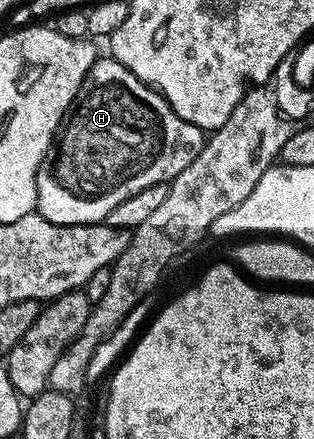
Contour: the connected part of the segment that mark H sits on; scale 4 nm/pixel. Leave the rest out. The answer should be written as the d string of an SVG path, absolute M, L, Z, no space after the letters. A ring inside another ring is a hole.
M99 58L89 71L89 76L83 82L83 86L79 90L79 94L67 119L59 129L59 135L55 141L55 147L52 149L51 155L37 172L36 211L43 218L47 218L47 222L51 222L52 224L102 223L107 218L107 214L111 214L111 210L115 210L115 206L119 206L119 202L131 198L131 194L139 194L139 190L147 190L147 186L169 184L172 182L183 170L187 170L187 166L191 166L191 162L195 162L199 150L203 150L203 146L206 143L206 129L195 126L191 122L183 122L183 118L179 118L179 114L175 114L171 110L169 103L155 89L149 88L142 80L135 78L135 74L131 74L131 70L124 68L118 60Z

